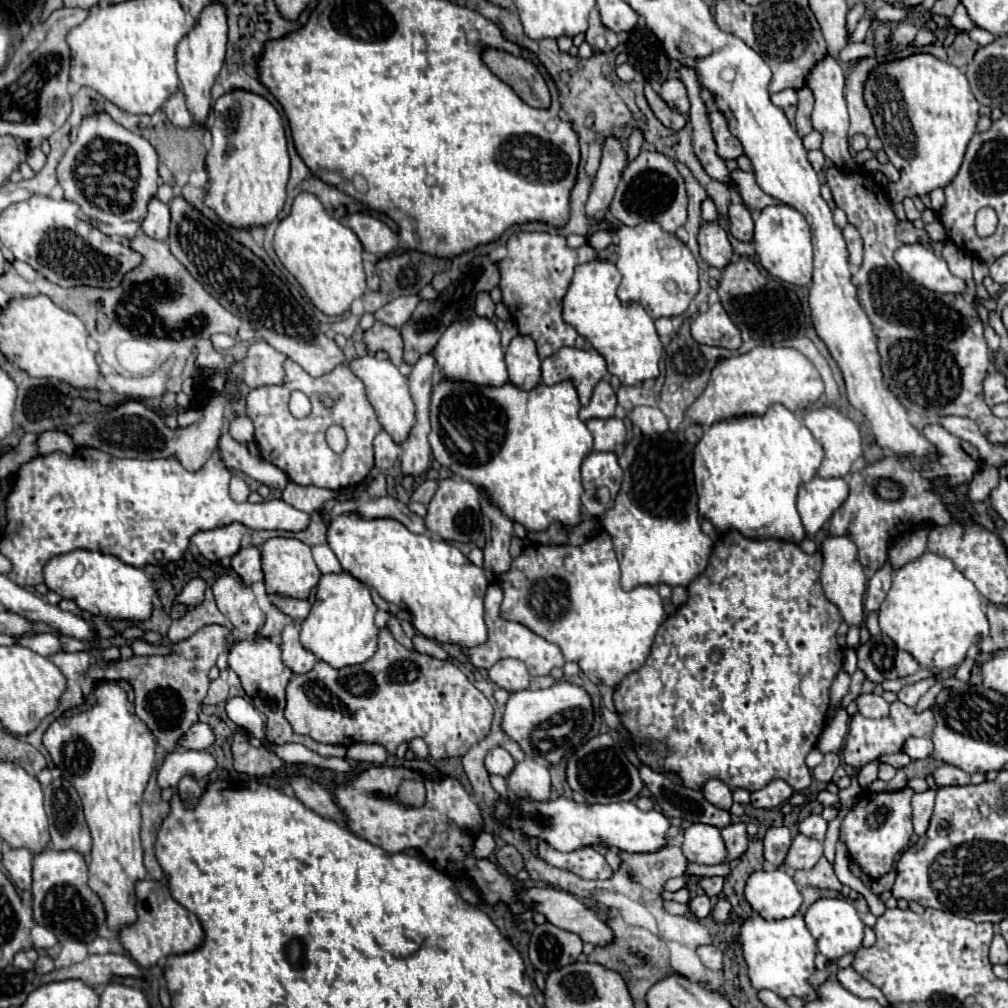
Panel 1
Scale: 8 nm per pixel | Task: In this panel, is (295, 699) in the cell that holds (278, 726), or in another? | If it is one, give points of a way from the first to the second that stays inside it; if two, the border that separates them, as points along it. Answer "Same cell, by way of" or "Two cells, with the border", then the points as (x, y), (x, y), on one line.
Two cells, with the border (294, 675), (286, 687), (286, 706), (284, 711), (285, 718), (290, 722), (294, 733), (312, 738), (320, 743), (342, 745), (342, 747), (347, 748)

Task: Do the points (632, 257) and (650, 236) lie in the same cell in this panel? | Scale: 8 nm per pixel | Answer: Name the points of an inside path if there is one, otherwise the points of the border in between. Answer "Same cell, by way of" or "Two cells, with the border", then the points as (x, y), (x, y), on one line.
Same cell, by way of (638, 259)

